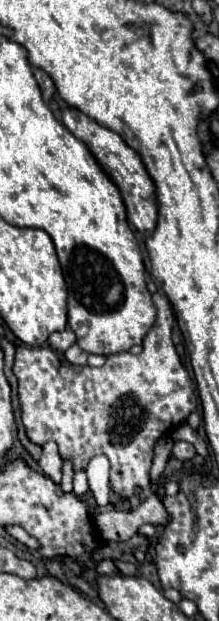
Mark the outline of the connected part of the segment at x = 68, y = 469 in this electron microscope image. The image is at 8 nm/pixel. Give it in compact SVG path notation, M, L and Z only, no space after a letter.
M63 461L62 466L62 482L61 488L64 492L70 492L73 490L73 476L74 470L70 461Z

